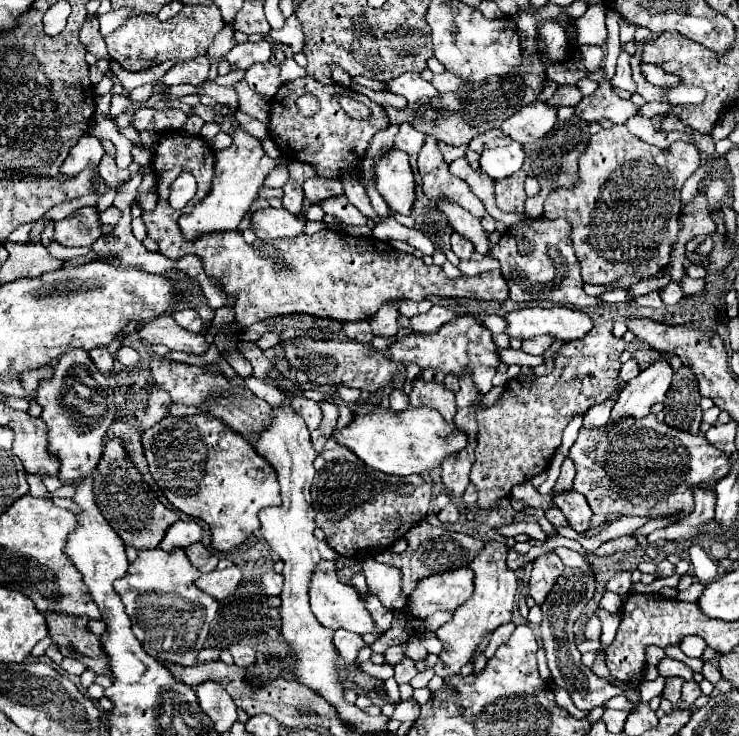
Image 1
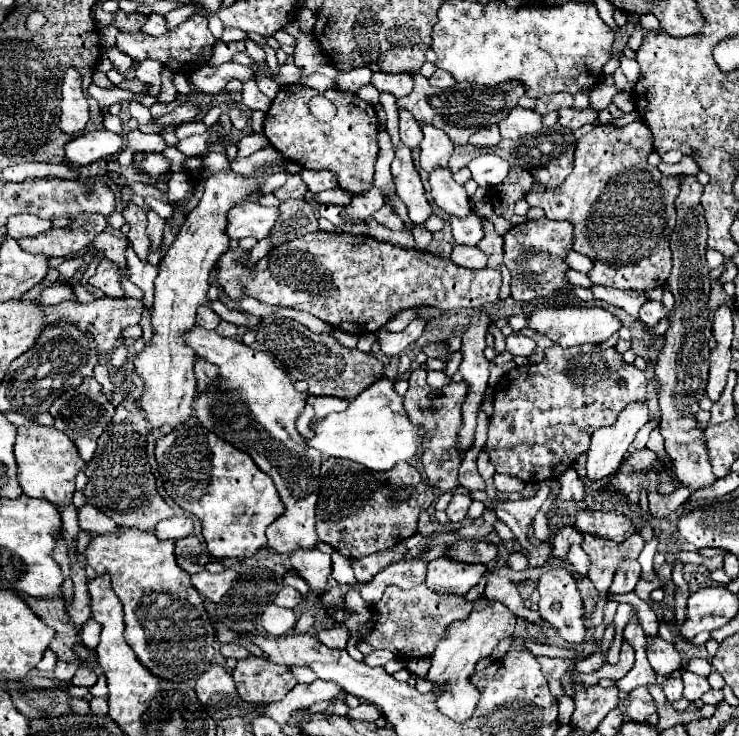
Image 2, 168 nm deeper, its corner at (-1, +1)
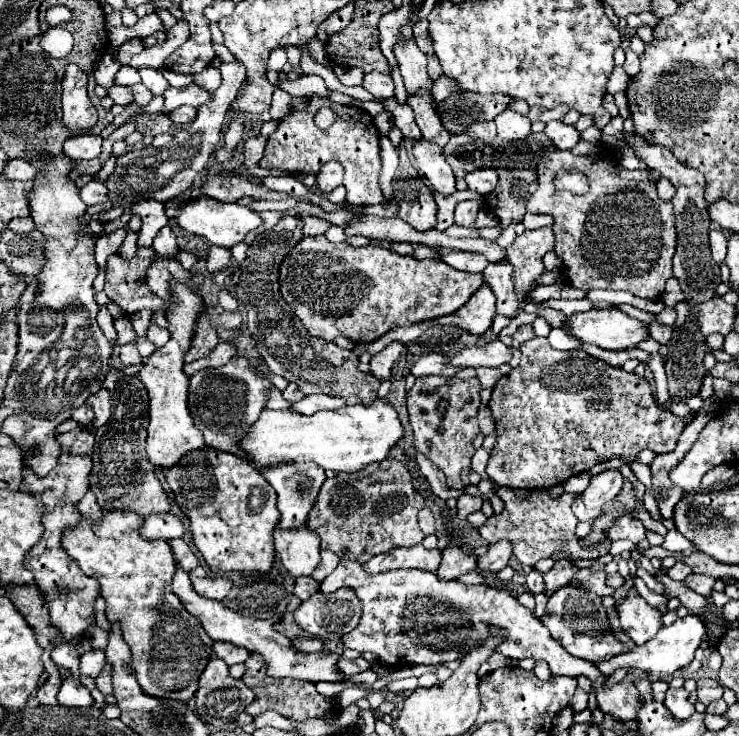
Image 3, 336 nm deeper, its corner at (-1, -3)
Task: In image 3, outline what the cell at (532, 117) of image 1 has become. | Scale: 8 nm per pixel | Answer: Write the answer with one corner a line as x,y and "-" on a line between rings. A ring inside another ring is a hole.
505,110
495,118
497,136
503,140
521,140
531,134
531,122
527,116
517,114
513,110

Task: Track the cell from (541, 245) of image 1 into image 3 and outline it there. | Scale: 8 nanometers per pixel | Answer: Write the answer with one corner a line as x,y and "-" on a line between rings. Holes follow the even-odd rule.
551,228
525,230
515,242
507,248
507,260
513,266
513,284
517,294
525,294
535,278
545,270
543,256
553,250
555,236

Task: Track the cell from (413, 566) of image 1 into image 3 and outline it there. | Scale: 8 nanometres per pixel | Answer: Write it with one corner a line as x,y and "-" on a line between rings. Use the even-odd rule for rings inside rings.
499,540
497,544
489,546
489,552
477,560
479,570
503,570
509,564
509,558
513,554
513,546
509,540

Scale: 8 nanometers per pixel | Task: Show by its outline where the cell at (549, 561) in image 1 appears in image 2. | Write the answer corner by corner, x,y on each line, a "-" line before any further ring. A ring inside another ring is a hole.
549,566
539,578
537,590
541,594
541,600
539,600
541,618
547,620
567,644
585,642
587,636
585,636
585,626
583,626
583,600
575,586
575,578
569,574
569,570
563,566

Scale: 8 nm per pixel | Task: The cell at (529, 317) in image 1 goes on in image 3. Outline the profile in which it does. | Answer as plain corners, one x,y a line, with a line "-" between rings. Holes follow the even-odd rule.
589,310
569,318
569,330
583,342
605,350
631,350
649,338
649,328
629,314
611,310

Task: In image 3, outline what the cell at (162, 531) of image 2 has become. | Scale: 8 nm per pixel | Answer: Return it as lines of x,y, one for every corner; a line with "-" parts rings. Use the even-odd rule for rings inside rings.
149,514
143,518
143,526
139,528
141,536
147,540
171,540
171,538
183,538
183,522
171,514

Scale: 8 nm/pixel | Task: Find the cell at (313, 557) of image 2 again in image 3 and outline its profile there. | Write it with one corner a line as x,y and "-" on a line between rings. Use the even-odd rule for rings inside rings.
277,524
275,530
273,530
273,546
275,546
275,556
279,556
281,564
295,578
297,576
309,576
321,562
321,558
319,558
319,536
309,526
281,528

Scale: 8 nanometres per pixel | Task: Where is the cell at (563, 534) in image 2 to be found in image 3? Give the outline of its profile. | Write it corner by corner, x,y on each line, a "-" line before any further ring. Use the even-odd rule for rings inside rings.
569,560
555,562
555,566
549,572
543,574
543,580
545,580
545,596
551,596
559,588
567,586
573,580
573,576
575,576
577,570
579,568
573,562
569,562

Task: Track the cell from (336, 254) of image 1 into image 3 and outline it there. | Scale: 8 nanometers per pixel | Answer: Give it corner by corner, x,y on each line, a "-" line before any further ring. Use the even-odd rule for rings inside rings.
305,236
283,260
279,282
285,302
315,338
333,342
337,336
345,336
357,344
369,344
393,328
435,320
459,310
483,284
483,276
459,272
445,262
399,256
381,246
353,248
347,242
331,244
325,236

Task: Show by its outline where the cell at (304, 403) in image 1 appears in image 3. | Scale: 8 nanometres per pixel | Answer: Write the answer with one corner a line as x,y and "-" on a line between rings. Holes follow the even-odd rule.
311,394
311,396
305,396
303,400
295,402
293,410
297,412
303,412
303,414
315,414
319,410
335,410
339,406
345,406
347,402
339,396
329,396
329,394

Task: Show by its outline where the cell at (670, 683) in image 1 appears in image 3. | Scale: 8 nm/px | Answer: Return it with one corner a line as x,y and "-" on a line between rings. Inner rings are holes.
669,688
665,706
675,718
689,718
695,712
693,704
689,702
689,692
685,688

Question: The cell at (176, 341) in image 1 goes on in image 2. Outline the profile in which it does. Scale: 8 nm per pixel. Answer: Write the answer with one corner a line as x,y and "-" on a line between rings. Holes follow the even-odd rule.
199,326
187,330
183,338
191,342
231,342
231,346
217,348
211,356
213,364
217,364
223,374
223,382
197,396
195,416
207,430
247,452
255,464
273,478
285,512
267,528
267,546
287,556
295,550
313,550
319,540
315,530
315,504
321,452
307,446
305,438
297,432
297,418
301,416
309,394
297,392
289,376
269,354
253,350
239,340
223,338
215,332
201,330

